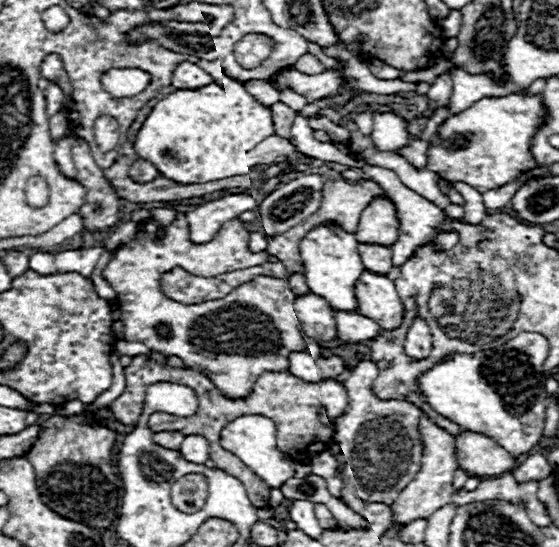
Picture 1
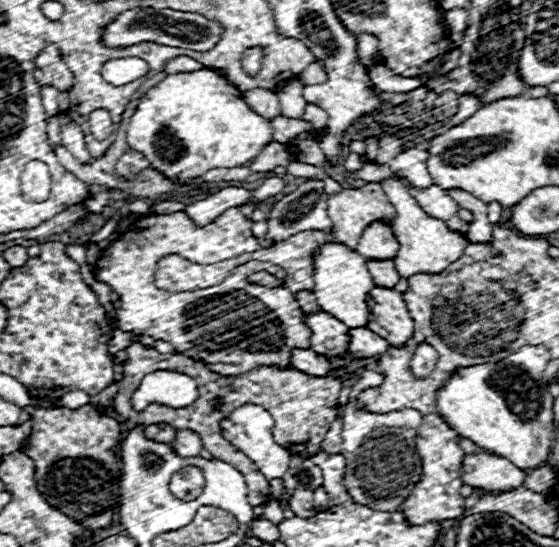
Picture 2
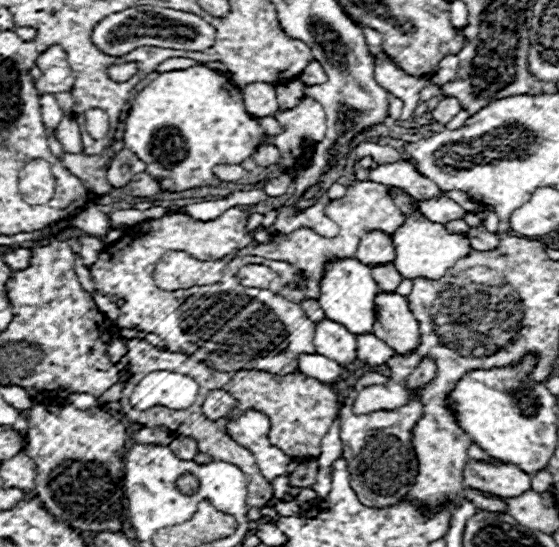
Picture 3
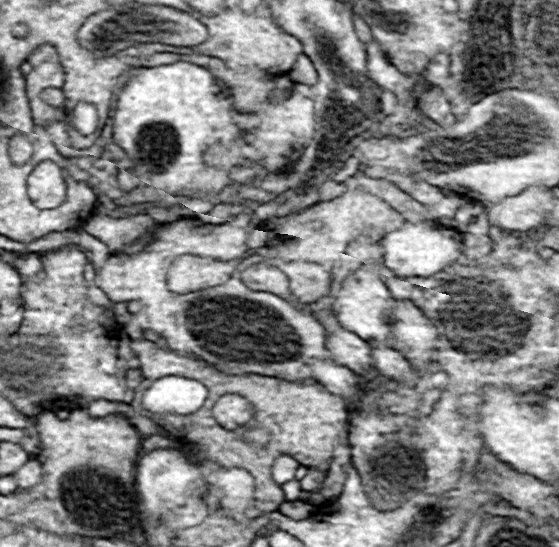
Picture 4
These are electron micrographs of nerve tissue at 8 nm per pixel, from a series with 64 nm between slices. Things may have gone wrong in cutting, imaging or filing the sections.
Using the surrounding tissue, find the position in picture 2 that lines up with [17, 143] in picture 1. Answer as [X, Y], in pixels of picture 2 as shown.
[14, 133]

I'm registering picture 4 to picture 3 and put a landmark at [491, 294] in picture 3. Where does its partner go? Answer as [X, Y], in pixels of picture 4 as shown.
[481, 290]

